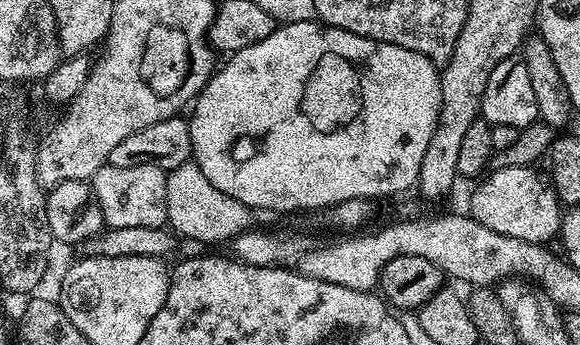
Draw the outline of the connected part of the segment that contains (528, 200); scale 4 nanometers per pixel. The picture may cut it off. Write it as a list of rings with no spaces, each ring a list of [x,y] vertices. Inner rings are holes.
[[[499,167],[491,170],[478,185],[470,195],[468,214],[480,225],[492,229],[492,233],[504,233],[504,237],[516,237],[520,241],[546,245],[551,242],[549,239],[553,235],[555,238],[561,232],[563,204],[558,201],[554,184],[543,172],[541,175],[538,169]]]

